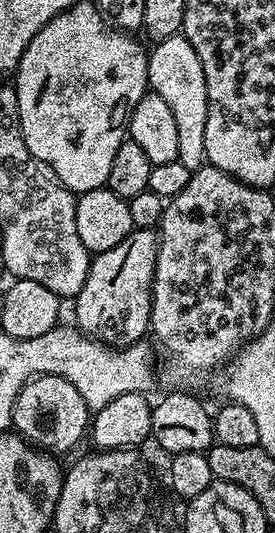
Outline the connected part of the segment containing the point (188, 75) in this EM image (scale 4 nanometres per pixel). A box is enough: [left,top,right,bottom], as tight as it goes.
[146,35,208,171]

